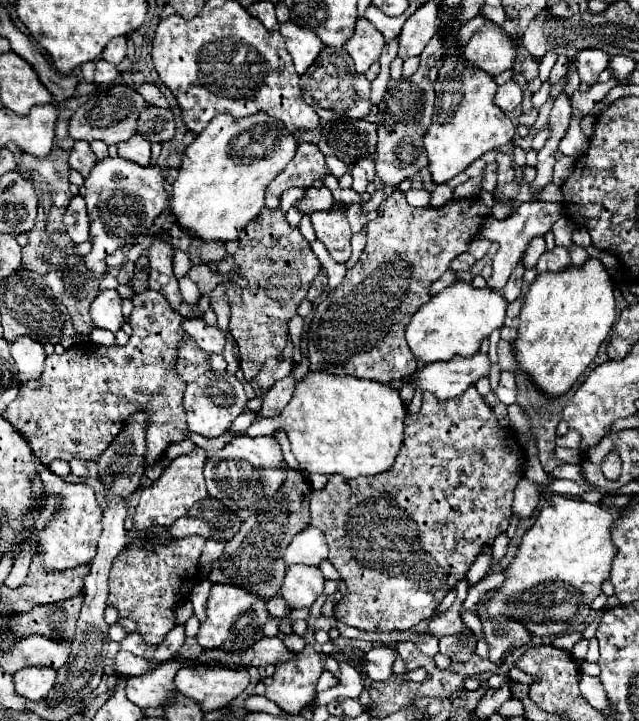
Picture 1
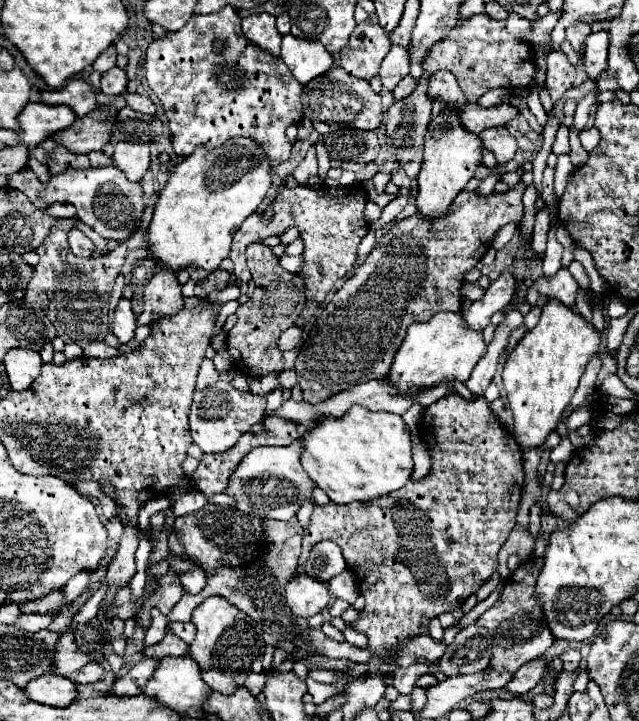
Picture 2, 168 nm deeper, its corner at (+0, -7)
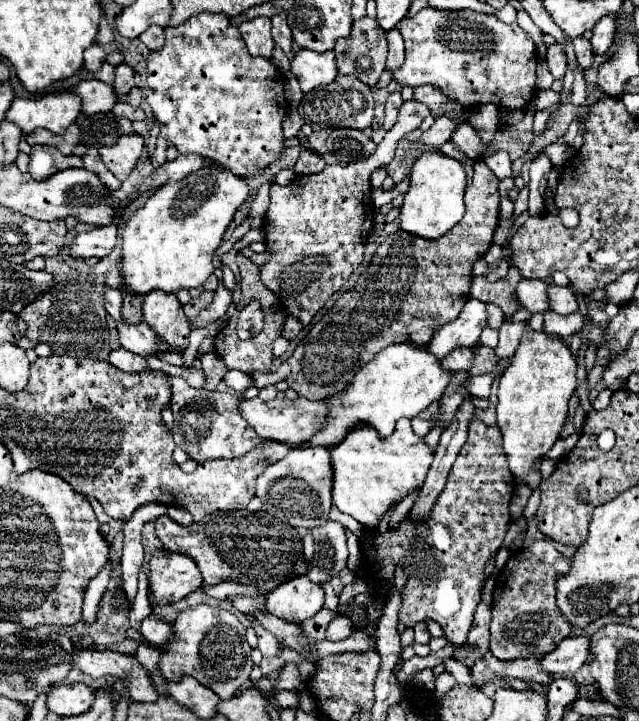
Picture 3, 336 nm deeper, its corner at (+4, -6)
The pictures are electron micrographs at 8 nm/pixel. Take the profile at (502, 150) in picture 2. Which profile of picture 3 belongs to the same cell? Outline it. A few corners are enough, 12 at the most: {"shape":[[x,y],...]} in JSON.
{"shape":[[469,123],[449,139],[465,157],[477,161],[491,153]]}

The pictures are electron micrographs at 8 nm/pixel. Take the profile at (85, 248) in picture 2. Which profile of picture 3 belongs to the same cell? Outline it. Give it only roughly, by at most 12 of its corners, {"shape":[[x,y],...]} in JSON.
{"shape":[[117,227],[79,233],[73,257],[105,257],[117,241]]}

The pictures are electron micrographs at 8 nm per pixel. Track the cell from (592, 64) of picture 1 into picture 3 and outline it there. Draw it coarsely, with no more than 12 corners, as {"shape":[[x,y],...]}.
{"shape":[[613,17],[597,21],[591,37],[599,55],[615,41],[617,25]]}

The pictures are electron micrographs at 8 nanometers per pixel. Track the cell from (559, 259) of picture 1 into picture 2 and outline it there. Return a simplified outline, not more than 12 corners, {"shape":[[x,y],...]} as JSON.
{"shape":[[569,270],[539,276],[527,292],[535,306],[539,296],[573,306],[579,284]]}

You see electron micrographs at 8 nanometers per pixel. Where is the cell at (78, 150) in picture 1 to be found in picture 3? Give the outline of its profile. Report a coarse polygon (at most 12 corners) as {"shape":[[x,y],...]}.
{"shape":[[33,146],[28,172],[35,179],[83,167],[81,157]]}

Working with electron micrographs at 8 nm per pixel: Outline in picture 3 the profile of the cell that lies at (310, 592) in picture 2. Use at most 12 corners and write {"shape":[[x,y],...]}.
{"shape":[[307,575],[267,595],[267,611],[303,623],[321,611],[325,593]]}

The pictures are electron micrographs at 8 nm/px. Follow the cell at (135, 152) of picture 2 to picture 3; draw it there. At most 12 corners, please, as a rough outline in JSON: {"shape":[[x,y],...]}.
{"shape":[[121,135],[99,157],[125,181],[145,149],[143,137]]}

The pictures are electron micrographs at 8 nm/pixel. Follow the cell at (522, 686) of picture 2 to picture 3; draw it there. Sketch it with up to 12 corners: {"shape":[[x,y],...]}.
{"shape":[[563,639],[541,659],[555,675],[573,675],[589,657],[591,639]]}

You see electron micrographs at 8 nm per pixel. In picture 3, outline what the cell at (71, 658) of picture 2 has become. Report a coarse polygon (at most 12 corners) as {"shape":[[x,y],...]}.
{"shape":[[83,649],[77,667],[91,677],[111,675],[131,699],[161,697],[135,655]]}

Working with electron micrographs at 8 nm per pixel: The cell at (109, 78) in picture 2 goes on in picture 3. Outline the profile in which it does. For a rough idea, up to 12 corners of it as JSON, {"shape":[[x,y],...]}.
{"shape":[[125,63],[115,67],[115,93],[135,87],[135,71]]}

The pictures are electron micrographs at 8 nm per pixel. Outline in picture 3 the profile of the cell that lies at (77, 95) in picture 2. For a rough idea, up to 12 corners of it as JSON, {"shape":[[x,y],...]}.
{"shape":[[91,79],[77,85],[83,115],[111,111],[117,95],[109,83]]}

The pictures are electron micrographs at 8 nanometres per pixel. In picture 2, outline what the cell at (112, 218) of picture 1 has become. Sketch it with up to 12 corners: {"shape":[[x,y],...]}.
{"shape":[[117,166],[69,170],[41,184],[9,176],[37,208],[69,202],[101,238],[143,230],[143,186]]}

